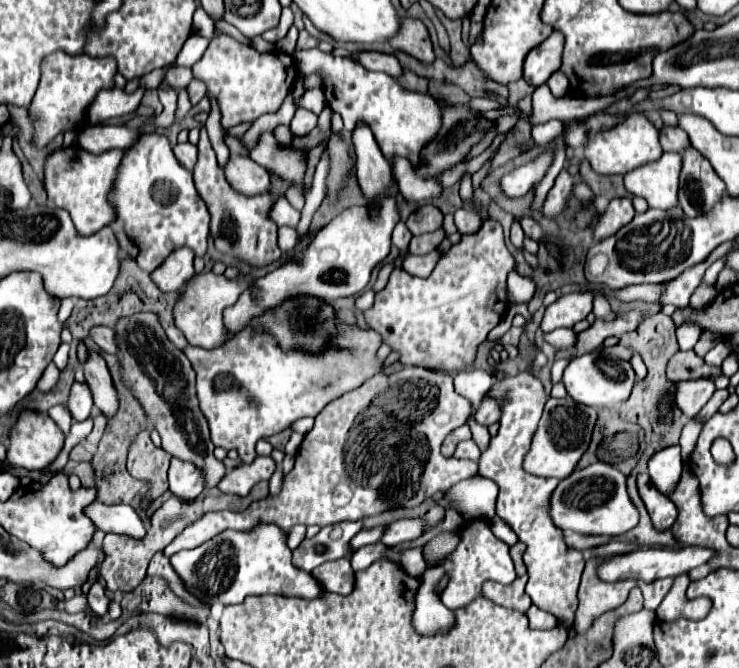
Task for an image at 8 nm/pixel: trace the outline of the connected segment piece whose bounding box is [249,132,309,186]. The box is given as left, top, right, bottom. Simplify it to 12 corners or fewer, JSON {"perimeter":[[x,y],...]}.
{"perimeter":[[263,132],[249,158],[295,186],[307,172],[305,148]]}

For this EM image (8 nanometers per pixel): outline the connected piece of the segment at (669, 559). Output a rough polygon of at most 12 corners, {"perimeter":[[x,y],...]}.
{"perimeter":[[703,546],[647,548],[605,560],[601,580],[689,574],[717,552]]}

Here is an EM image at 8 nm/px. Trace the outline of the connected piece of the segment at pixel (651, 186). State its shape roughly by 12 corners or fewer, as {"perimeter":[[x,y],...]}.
{"perimeter":[[665,152],[625,176],[649,208],[679,206],[681,156]]}

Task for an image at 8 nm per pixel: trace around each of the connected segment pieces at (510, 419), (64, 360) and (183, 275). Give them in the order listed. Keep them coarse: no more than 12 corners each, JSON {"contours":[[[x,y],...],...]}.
{"contours":[[[527,372],[487,392],[499,434],[479,462],[527,546],[527,594],[571,626],[585,568],[549,520],[557,478],[523,468],[547,402]],[[61,343],[53,357],[64,369],[68,364],[70,345]],[[179,248],[151,272],[161,292],[179,292],[193,274],[193,252]]]}

